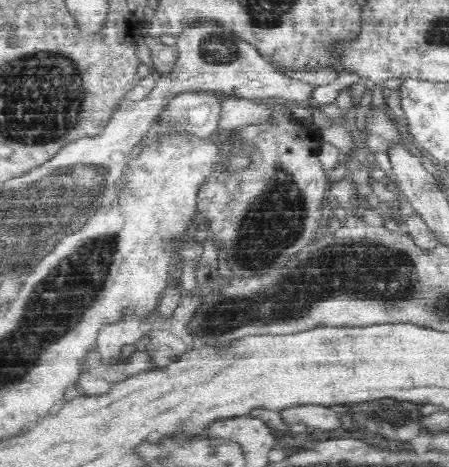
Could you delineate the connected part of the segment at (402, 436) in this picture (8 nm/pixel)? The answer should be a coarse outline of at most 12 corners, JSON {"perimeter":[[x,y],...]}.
{"perimeter":[[349,404],[359,426],[403,442],[426,434],[419,405]]}

